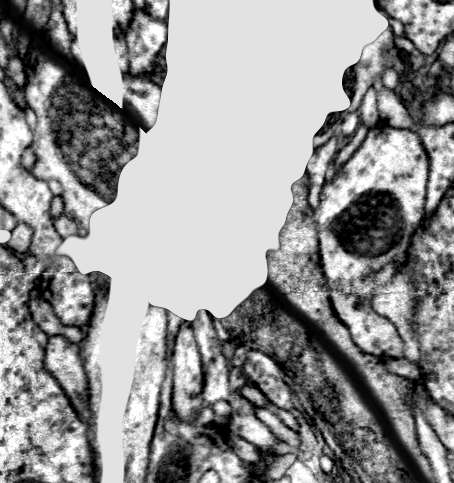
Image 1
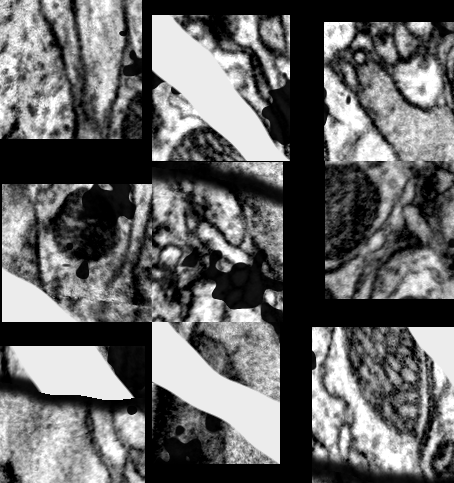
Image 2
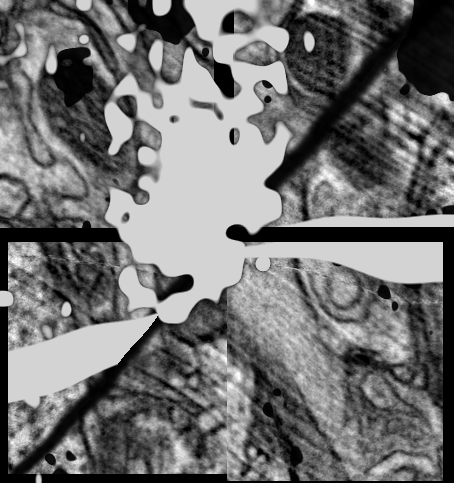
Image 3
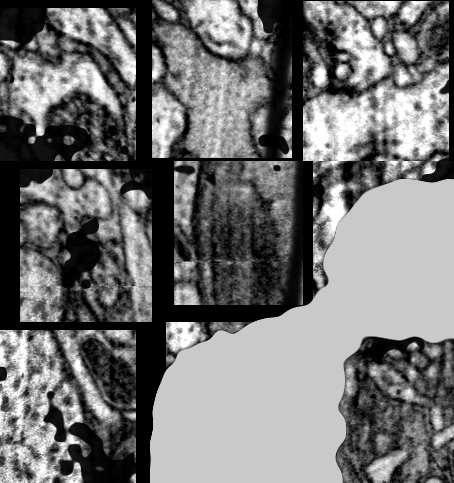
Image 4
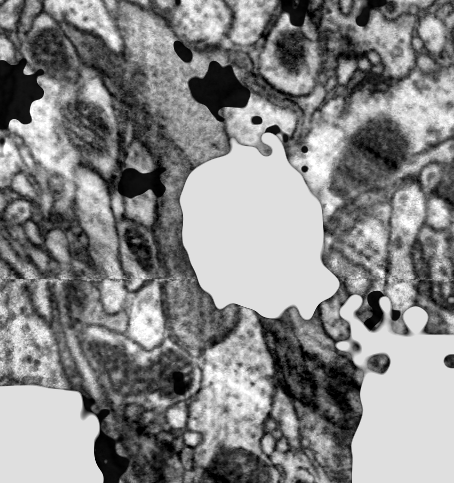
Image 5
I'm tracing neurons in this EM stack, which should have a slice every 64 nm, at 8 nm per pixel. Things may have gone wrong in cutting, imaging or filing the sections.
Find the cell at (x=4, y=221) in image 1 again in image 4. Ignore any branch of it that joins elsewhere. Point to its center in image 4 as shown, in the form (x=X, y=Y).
(x=43, y=221)

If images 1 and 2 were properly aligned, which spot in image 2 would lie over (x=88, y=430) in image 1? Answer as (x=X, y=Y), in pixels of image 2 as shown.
(x=74, y=87)

